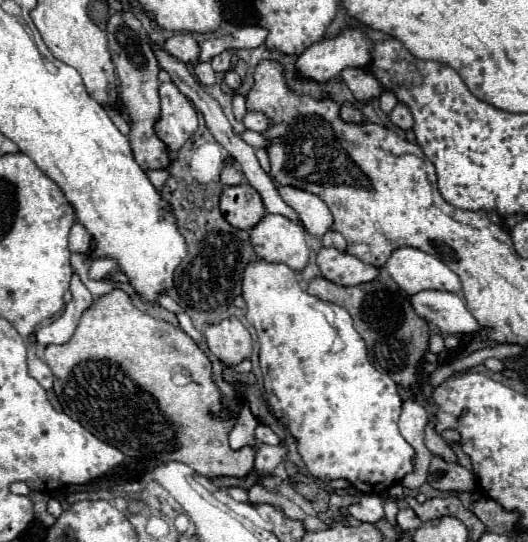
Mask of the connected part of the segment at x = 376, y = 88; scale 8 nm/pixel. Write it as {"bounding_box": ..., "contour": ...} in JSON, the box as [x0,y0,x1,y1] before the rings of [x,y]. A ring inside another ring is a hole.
{"bounding_box":[340,67,382,101],"contour":[[[348,67],[340,73],[342,81],[350,87],[350,91],[354,93],[356,99],[364,99],[370,101],[374,97],[378,97],[382,93],[382,85],[378,83],[378,79],[374,79],[374,75],[366,69],[358,69],[358,67]]]}

